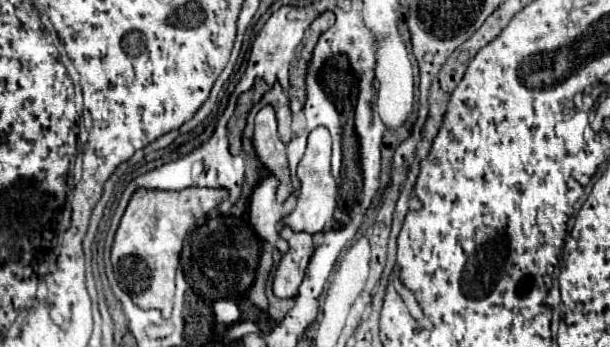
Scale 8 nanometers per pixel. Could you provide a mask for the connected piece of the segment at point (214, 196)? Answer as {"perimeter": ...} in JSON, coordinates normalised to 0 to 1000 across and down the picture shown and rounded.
{"perimeter":[[[223,542],[190,663],[180,749],[197,830],[213,847],[226,888],[256,888],[269,916],[279,911],[285,876],[285,784],[298,697],[321,657],[321,634],[370,571],[370,542],[302,542],[295,553]]]}

